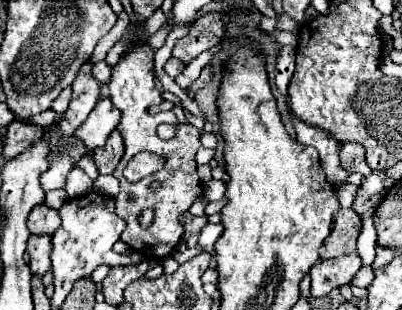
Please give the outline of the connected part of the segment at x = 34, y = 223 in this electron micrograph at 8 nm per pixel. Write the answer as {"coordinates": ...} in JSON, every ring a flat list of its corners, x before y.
{"coordinates":[[39,206,33,210,33,214,29,214,29,232,31,234,53,236,53,232,57,230,59,224,61,224,61,218,59,218,57,210,53,210,53,208]]}

